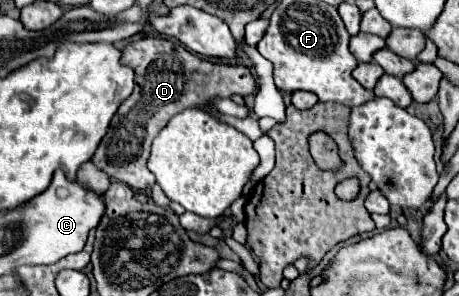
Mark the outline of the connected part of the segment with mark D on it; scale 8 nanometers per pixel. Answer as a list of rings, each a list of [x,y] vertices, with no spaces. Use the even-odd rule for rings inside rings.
[[[146,36],[136,42],[130,42],[122,50],[122,62],[134,68],[136,86],[130,98],[120,104],[118,114],[114,114],[106,136],[102,138],[96,154],[92,156],[92,162],[100,170],[104,170],[110,178],[116,178],[140,192],[156,182],[146,166],[146,160],[154,136],[172,116],[176,116],[186,108],[204,106],[208,98],[214,96],[220,98],[228,98],[232,94],[250,96],[256,92],[256,80],[250,68],[210,62],[182,48],[180,42],[166,38]]]

